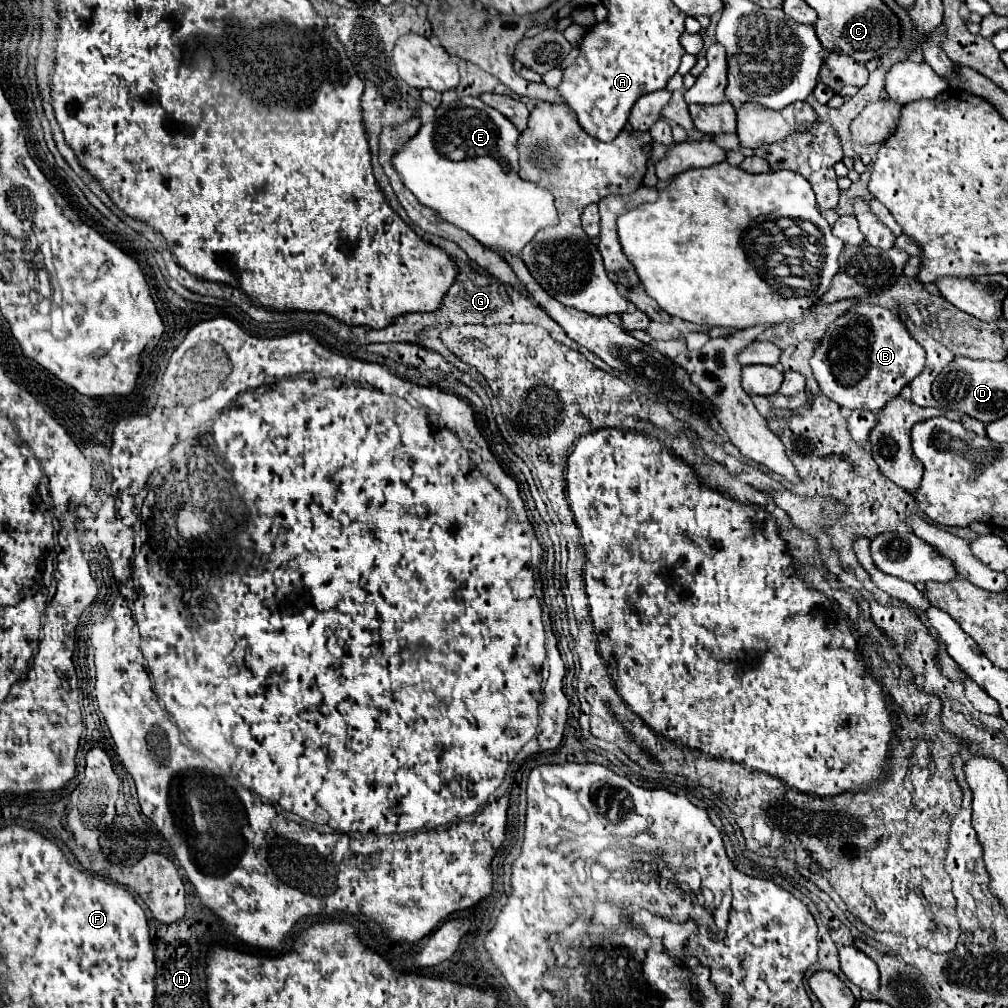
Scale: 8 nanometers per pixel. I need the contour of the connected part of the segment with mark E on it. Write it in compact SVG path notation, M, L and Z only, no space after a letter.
M463 96L449 104L441 104L435 118L419 128L415 136L401 144L393 154L393 166L405 180L405 186L421 200L421 204L433 208L443 220L469 232L483 246L495 252L513 252L521 256L521 248L545 226L557 224L557 210L553 196L535 184L519 178L517 162L517 138L519 130L497 110L481 104L475 96Z

